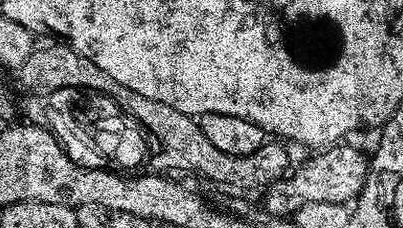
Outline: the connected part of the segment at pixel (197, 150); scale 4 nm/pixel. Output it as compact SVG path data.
M38 46L31 53L31 57L23 61L23 65L19 68L19 75L26 92L64 92L66 89L73 89L69 87L86 87L86 92L109 95L121 106L125 114L134 115L154 140L157 138L163 146L178 151L199 174L206 175L217 183L238 183L241 187L265 189L270 183L286 175L290 163L289 151L285 148L288 146L284 142L266 141L259 149L255 149L255 153L247 153L243 157L223 153L215 145L211 145L207 137L203 137L203 129L199 129L194 116L179 113L179 109L171 109L171 105L163 105L163 101L151 101L151 97L143 97L119 85L119 81L107 77L107 73L103 73L103 69L95 65L95 61L83 57L73 47L60 46Z

